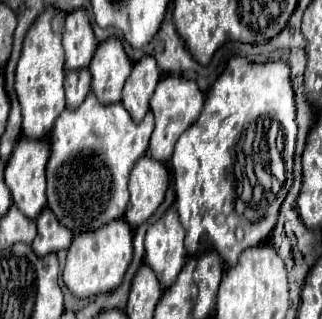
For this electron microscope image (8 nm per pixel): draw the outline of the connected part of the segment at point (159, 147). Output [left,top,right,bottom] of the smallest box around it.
[148,77,204,163]

